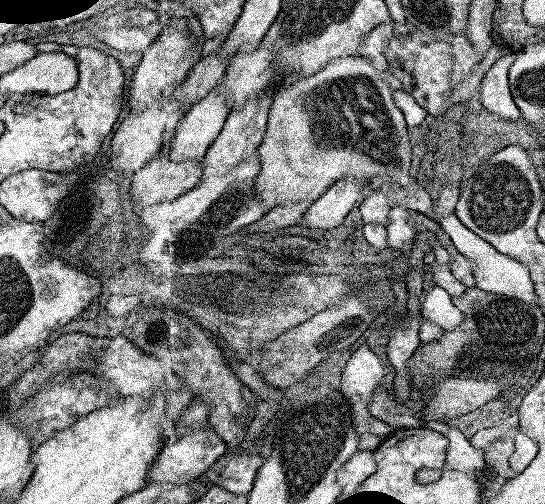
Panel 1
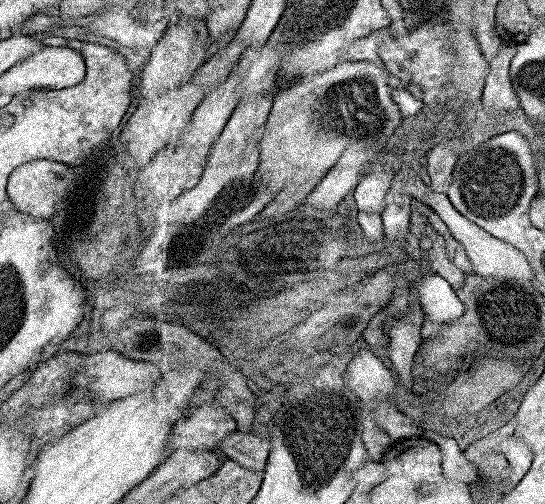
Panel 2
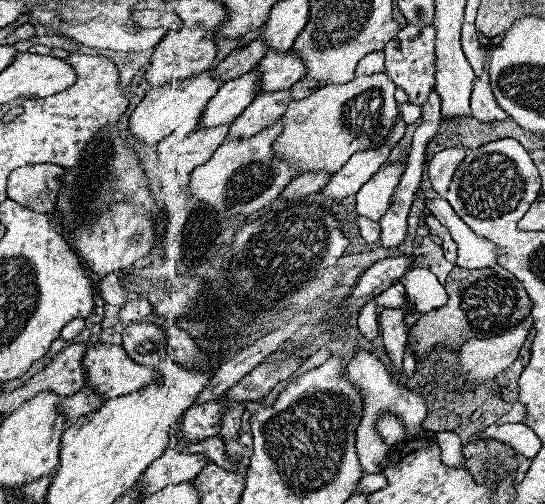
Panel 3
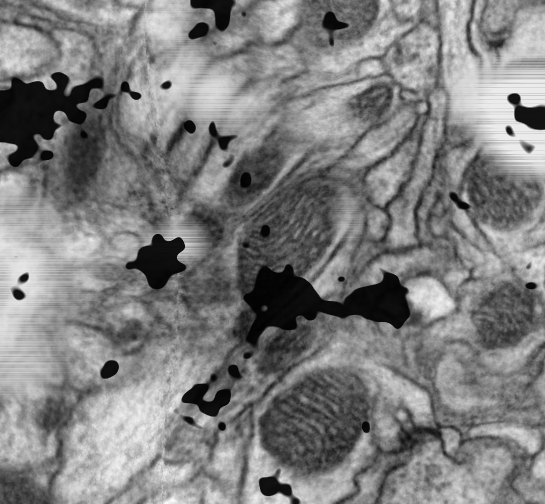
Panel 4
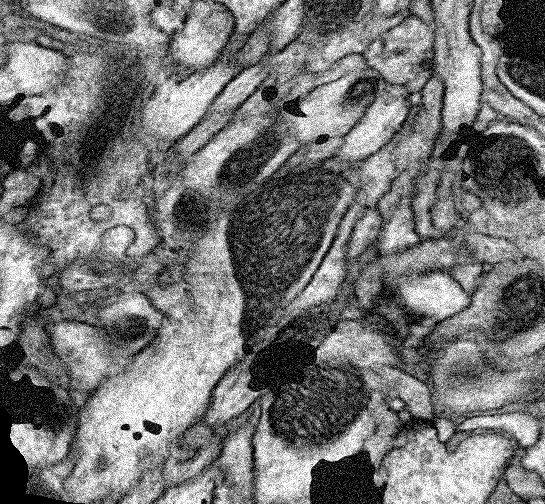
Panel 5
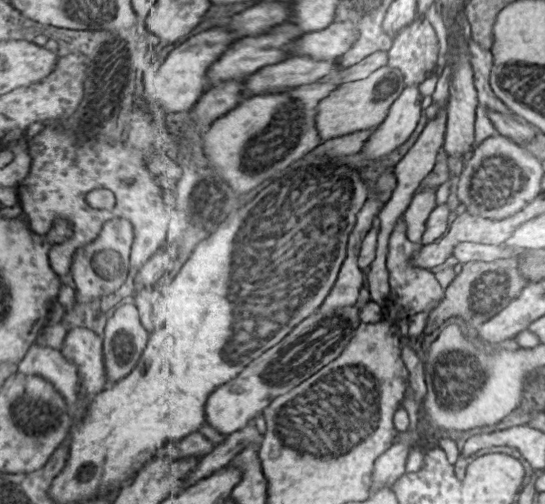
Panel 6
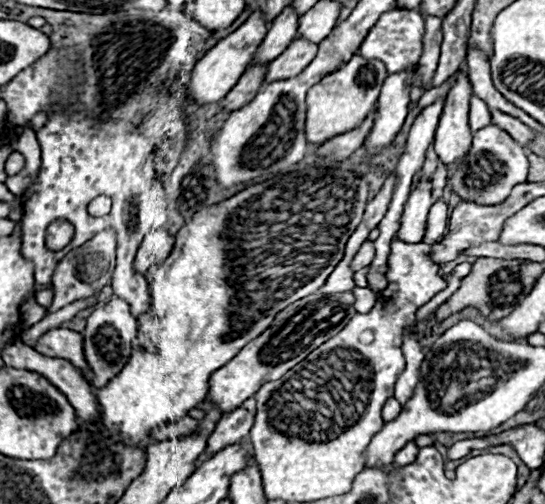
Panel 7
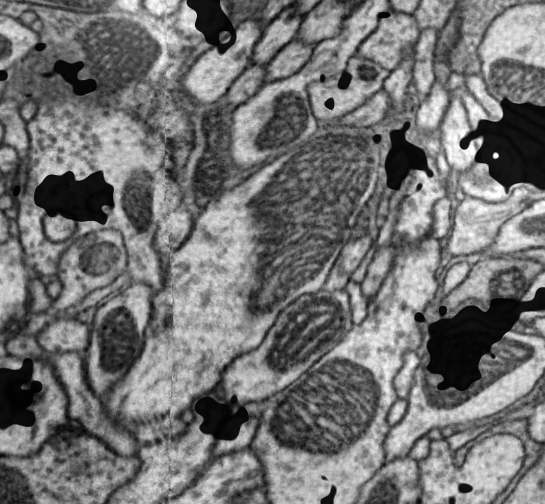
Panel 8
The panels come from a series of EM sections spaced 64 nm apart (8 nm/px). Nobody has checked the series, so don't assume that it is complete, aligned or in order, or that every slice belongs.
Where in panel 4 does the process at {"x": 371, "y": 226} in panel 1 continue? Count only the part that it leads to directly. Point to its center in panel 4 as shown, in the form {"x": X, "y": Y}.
{"x": 378, "y": 220}

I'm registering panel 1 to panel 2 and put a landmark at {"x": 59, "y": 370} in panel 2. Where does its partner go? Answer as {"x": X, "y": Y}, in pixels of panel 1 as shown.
{"x": 67, "y": 351}

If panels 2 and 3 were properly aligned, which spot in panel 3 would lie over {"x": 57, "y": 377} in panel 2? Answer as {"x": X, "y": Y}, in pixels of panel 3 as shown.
{"x": 76, "y": 364}

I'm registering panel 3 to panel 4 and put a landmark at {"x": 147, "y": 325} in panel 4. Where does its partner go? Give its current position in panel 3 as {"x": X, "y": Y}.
{"x": 148, "y": 343}

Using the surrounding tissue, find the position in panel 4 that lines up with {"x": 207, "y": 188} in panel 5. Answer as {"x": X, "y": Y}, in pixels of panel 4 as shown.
{"x": 223, "y": 195}

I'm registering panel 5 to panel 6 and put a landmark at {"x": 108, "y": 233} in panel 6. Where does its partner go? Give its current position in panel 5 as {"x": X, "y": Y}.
{"x": 104, "y": 240}

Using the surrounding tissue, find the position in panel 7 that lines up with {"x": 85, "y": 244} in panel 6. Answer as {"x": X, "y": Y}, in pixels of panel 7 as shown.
{"x": 77, "y": 252}

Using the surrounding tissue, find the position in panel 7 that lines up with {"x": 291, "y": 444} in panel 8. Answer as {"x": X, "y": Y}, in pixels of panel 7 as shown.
{"x": 283, "y": 429}

